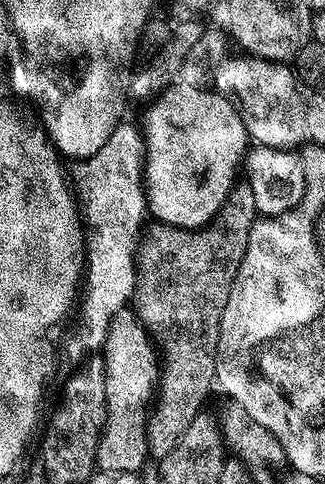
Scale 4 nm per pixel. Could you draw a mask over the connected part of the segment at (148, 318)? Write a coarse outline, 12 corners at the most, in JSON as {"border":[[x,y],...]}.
{"border":[[247,182],[200,230],[154,223],[131,301],[163,355],[150,457],[217,379],[253,223]]}

